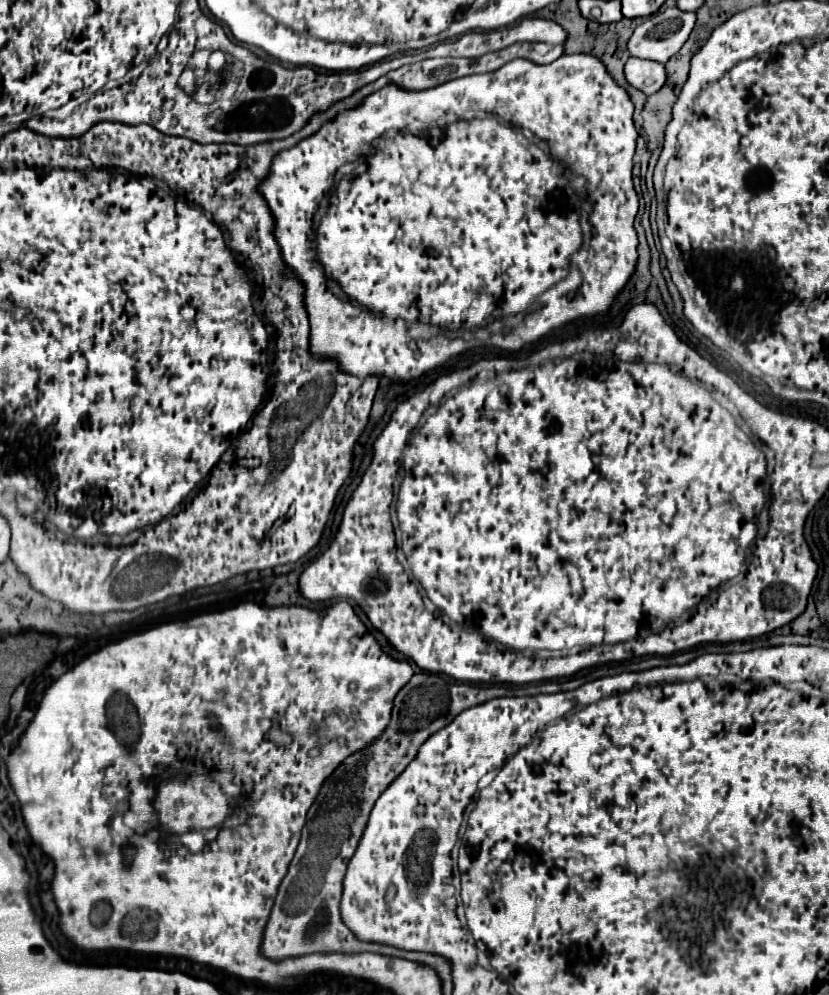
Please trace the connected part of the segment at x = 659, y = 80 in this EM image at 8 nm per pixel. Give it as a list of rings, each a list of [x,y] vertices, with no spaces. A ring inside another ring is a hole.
[[[630,58],[626,62],[624,74],[628,84],[642,90],[646,96],[652,96],[654,92],[658,92],[666,82],[666,70],[662,64],[638,60],[638,58]]]

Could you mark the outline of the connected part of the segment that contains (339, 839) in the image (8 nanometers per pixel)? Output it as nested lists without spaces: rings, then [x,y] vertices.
[[[454,686],[454,692],[444,692],[444,698],[404,698],[404,692],[400,692],[394,700],[394,710],[392,710],[392,722],[388,730],[382,734],[378,742],[374,742],[368,750],[356,752],[348,756],[338,770],[334,770],[332,778],[324,782],[320,798],[314,802],[312,810],[308,810],[308,820],[302,830],[302,840],[298,844],[296,856],[290,862],[288,874],[284,876],[278,896],[270,914],[270,920],[264,930],[264,938],[260,944],[260,954],[272,962],[282,962],[286,958],[300,958],[308,954],[360,954],[360,952],[372,952],[376,944],[366,944],[360,942],[342,922],[340,918],[340,896],[342,896],[342,878],[344,878],[344,868],[348,860],[352,858],[356,844],[360,840],[360,834],[366,826],[368,814],[372,806],[376,804],[378,796],[404,772],[404,768],[416,758],[420,746],[428,740],[428,734],[436,734],[444,726],[448,726],[462,710],[484,704],[492,698],[500,696],[528,696],[528,690],[520,686],[520,690],[512,690],[512,686]]]

